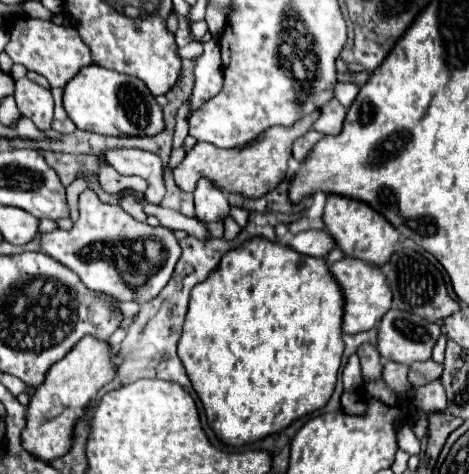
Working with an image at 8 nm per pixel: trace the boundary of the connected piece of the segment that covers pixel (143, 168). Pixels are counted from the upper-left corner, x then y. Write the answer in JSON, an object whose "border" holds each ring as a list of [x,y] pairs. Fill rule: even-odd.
{"border":[[[120,148],[106,152],[106,160],[120,174],[136,174],[148,182],[148,192],[146,192],[148,204],[162,202],[166,194],[166,184],[164,184],[164,164],[160,162],[160,156],[148,150]]]}

